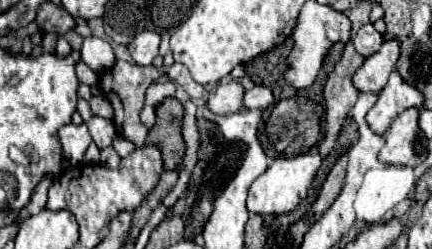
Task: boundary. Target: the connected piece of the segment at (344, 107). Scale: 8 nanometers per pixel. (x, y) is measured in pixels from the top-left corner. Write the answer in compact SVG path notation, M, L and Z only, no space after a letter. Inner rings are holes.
M349 41L345 45L343 57L335 65L335 69L331 71L323 87L327 111L325 111L325 123L323 123L323 137L317 143L321 157L327 157L327 153L333 149L335 139L341 131L341 125L359 97L359 93L355 93L355 87L351 85L351 77L359 69L359 65L363 65L363 61L365 59L353 49L353 43Z

